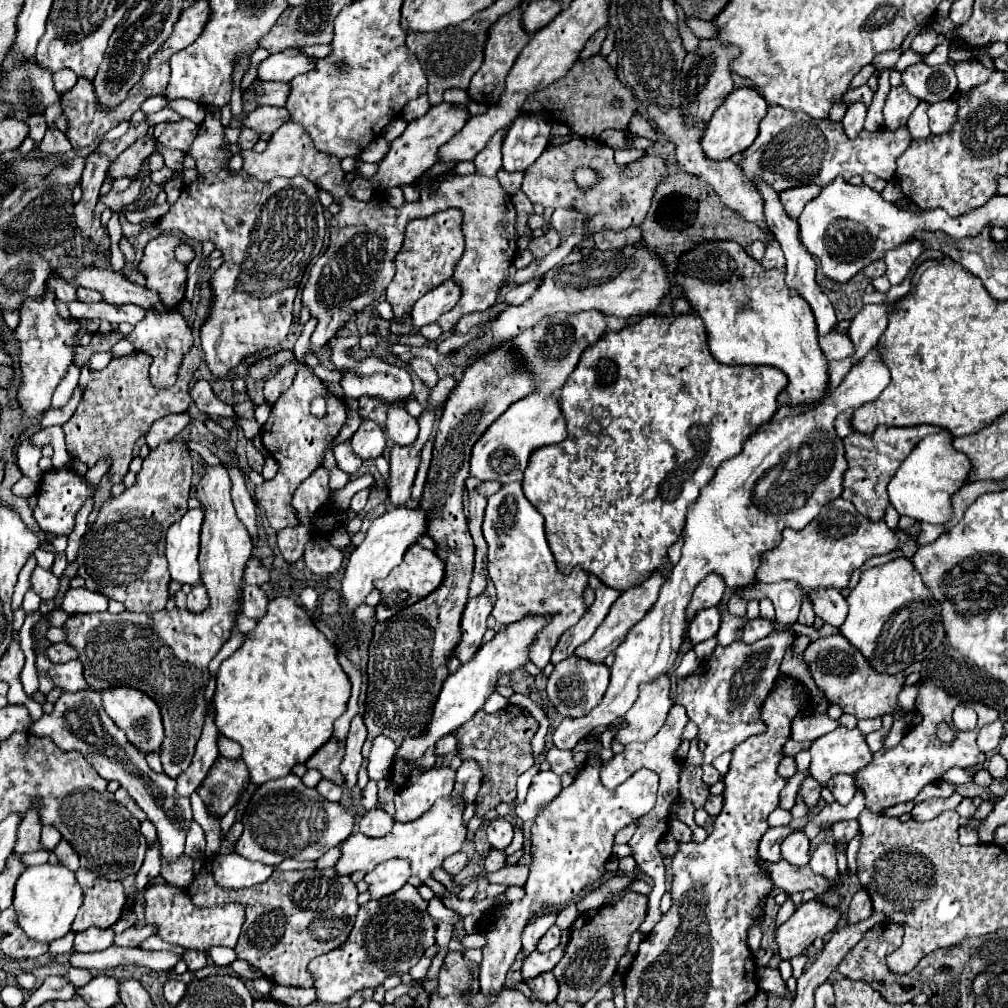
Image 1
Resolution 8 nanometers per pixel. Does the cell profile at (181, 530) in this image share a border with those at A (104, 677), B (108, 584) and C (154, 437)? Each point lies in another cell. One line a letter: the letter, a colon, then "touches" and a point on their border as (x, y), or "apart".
A: touches (200, 541)
B: touches (165, 540)
C: apart

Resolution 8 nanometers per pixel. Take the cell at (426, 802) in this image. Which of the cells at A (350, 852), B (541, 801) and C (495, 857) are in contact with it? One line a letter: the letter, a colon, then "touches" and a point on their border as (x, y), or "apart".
A: touches (425, 812)
B: apart
C: apart

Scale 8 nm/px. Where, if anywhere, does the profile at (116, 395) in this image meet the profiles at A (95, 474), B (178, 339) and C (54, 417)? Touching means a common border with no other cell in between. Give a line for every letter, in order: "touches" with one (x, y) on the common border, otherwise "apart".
A: touches (100, 459)
B: touches (151, 364)
C: touches (75, 409)

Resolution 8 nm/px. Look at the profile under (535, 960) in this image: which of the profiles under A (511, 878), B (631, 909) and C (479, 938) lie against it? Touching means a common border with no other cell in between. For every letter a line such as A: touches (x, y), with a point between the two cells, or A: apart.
A: apart
B: touches (560, 958)
C: apart

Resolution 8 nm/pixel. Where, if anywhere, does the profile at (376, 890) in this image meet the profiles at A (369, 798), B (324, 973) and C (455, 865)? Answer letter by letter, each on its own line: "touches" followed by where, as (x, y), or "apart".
A: apart
B: touches (389, 893)
C: apart

